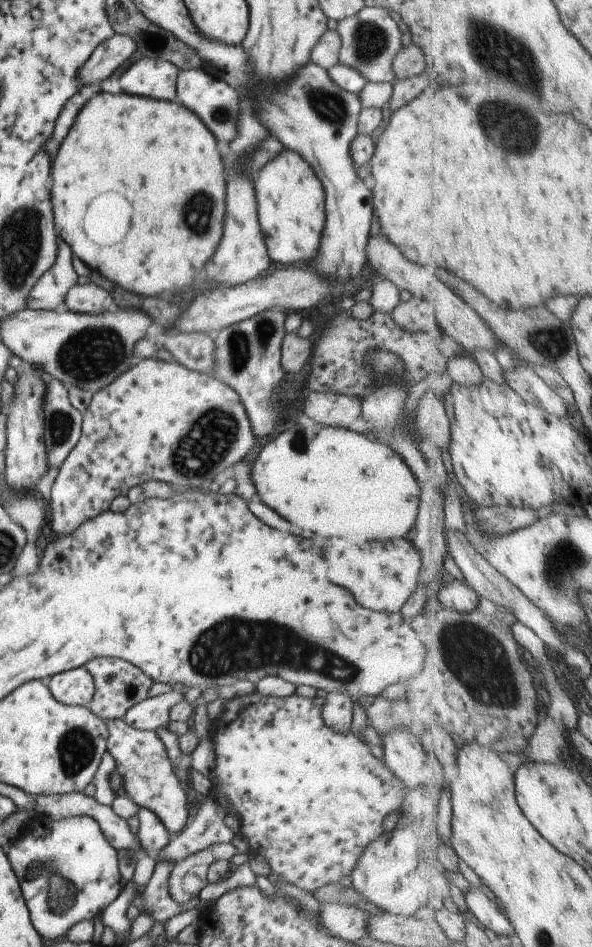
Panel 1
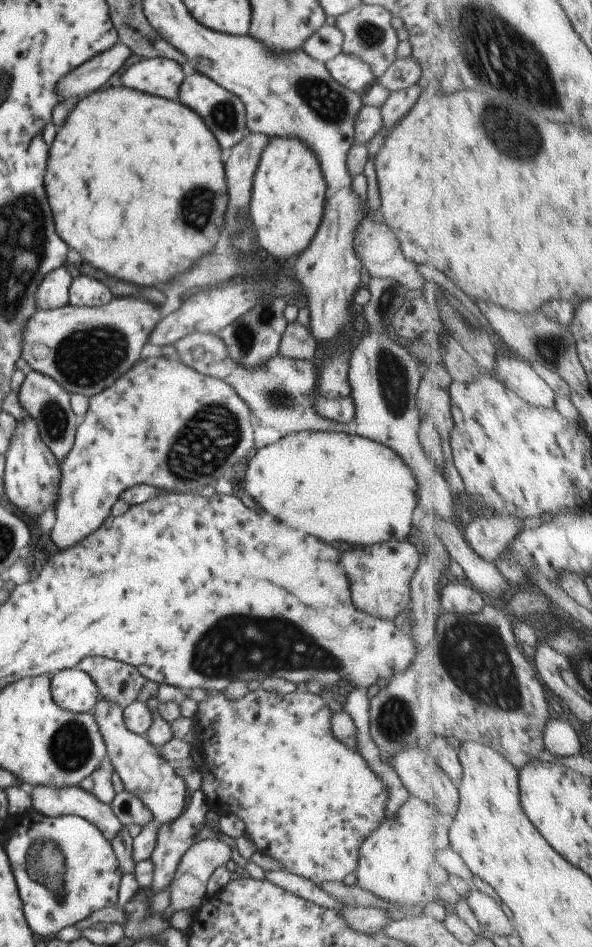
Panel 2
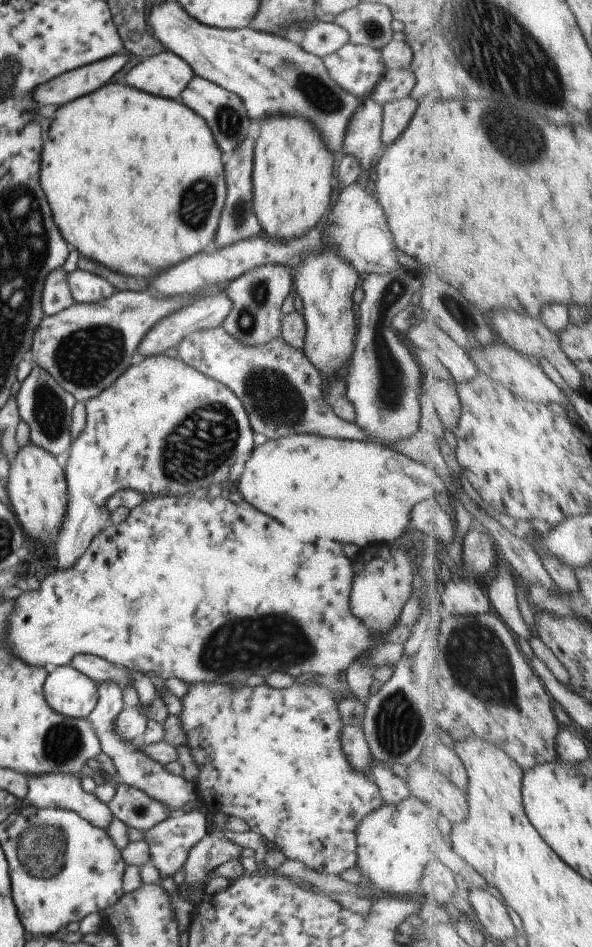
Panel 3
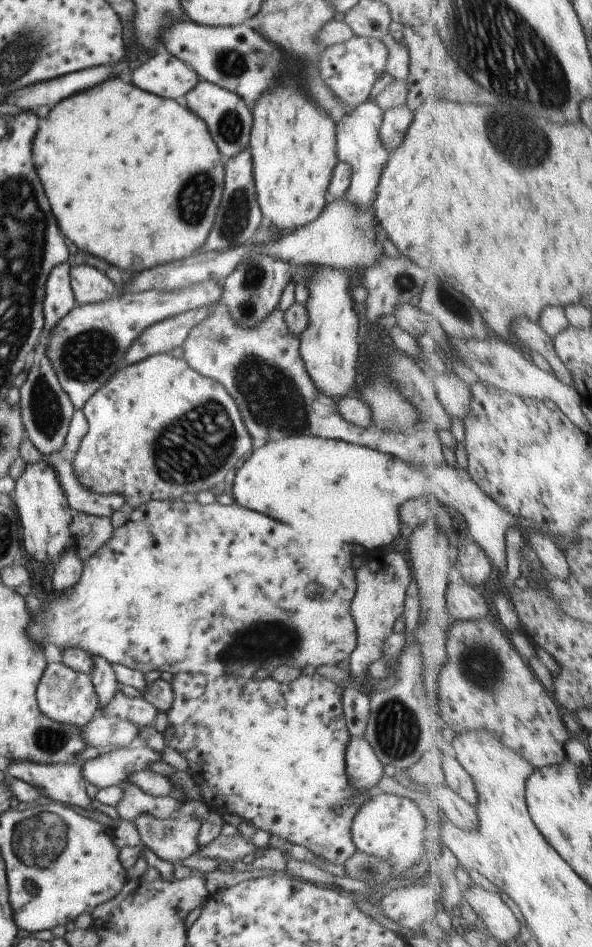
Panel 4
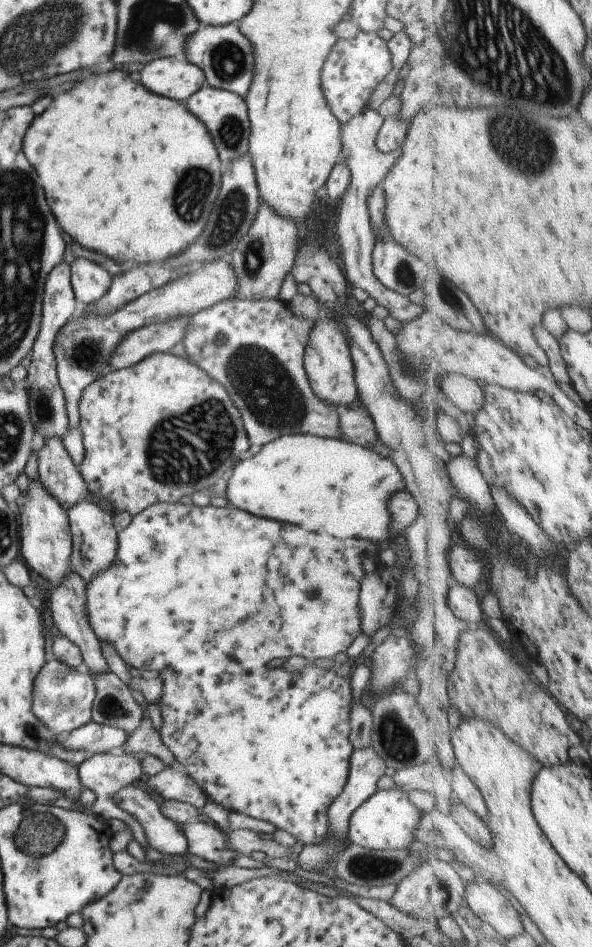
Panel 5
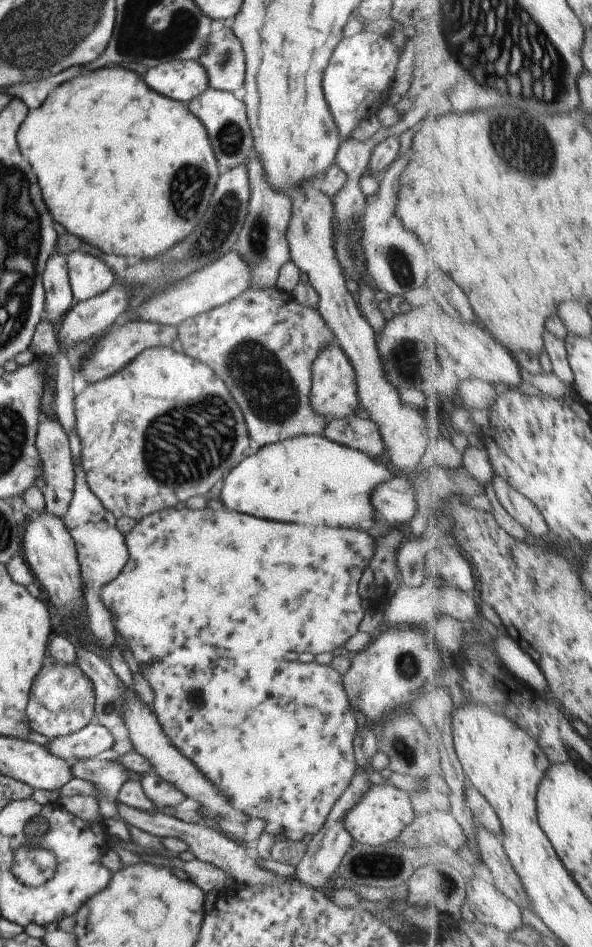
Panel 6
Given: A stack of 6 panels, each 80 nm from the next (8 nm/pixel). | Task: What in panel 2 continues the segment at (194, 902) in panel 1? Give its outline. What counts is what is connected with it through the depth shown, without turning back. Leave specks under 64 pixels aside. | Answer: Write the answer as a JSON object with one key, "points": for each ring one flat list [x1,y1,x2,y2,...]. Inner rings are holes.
{"points":[[198,789,194,791,189,804,187,804,187,808,182,810,181,814,177,818,174,818,171,822,163,823,162,825,157,826,156,841,149,858,154,868,150,887,154,894,157,891,170,886,170,882,174,877,181,857,194,843,196,831,202,826,205,812,207,812,208,809,209,808,204,801,204,794]]}

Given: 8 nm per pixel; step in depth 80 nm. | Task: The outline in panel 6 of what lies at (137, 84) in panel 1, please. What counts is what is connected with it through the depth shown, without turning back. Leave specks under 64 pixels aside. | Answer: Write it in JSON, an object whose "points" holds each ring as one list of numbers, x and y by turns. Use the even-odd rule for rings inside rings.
{"points":[[170,60,148,68,145,84,170,99,187,104,208,87,205,69,197,60]]}

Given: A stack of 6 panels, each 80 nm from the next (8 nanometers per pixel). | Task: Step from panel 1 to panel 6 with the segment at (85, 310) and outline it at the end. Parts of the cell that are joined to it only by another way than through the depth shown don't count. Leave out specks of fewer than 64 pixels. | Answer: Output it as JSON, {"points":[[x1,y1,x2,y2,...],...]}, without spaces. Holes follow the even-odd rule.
{"points":[[70,251,65,257,68,283,75,302,103,294,115,280,109,267,97,256]]}

